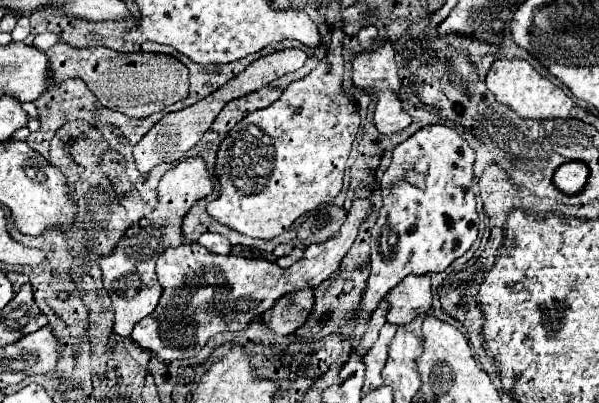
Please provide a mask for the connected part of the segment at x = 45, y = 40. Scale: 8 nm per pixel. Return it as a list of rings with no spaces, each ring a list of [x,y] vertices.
[[[43,33],[43,35],[39,35],[39,41],[34,39],[33,46],[41,51],[45,51],[47,47],[53,47],[55,43],[59,43],[59,37],[57,35],[53,35],[53,33]]]

